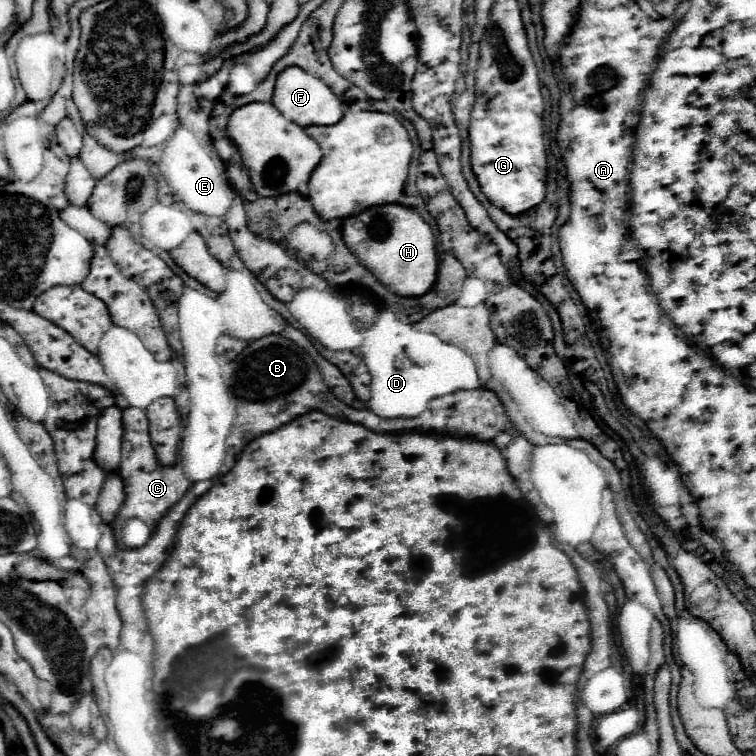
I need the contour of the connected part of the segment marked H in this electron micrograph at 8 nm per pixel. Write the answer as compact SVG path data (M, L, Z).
M388 203L368 207L366 211L344 219L342 239L358 261L396 295L420 297L436 281L438 257L430 225L410 207Z

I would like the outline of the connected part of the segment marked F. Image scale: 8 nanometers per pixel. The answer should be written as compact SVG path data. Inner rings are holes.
M286 67L278 77L274 85L272 105L290 121L298 123L300 127L308 125L334 125L344 115L346 105L322 83L318 77L302 71L300 67Z

